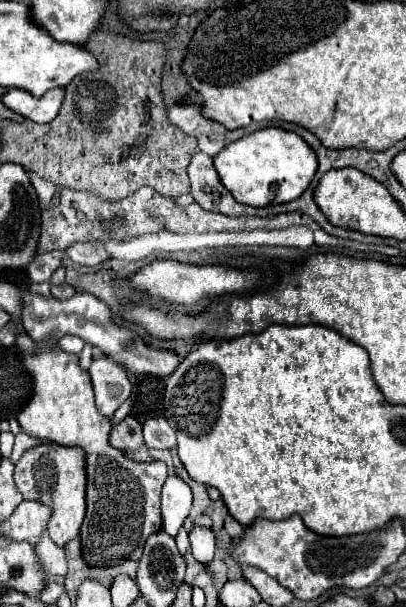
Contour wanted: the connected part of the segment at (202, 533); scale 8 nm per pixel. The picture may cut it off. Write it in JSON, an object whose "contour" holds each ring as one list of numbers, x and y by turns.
{"contour":[[194,527,190,531,190,545,192,545,192,555,200,563,210,563,216,551,216,539,212,529,208,527]]}

